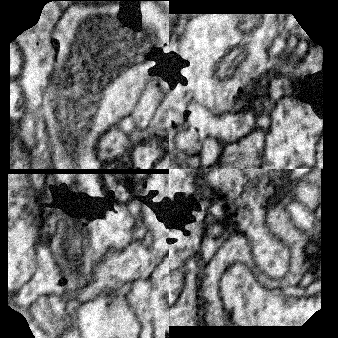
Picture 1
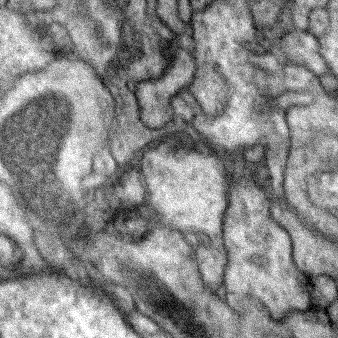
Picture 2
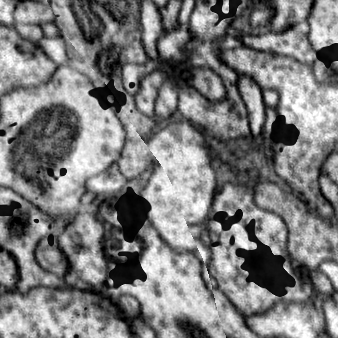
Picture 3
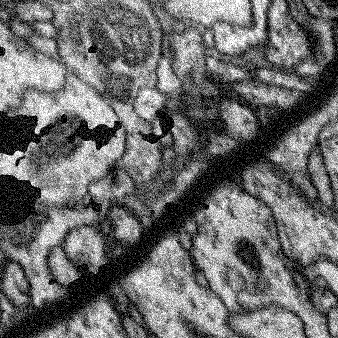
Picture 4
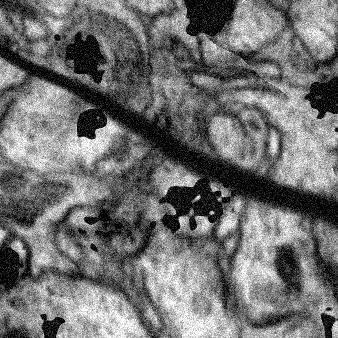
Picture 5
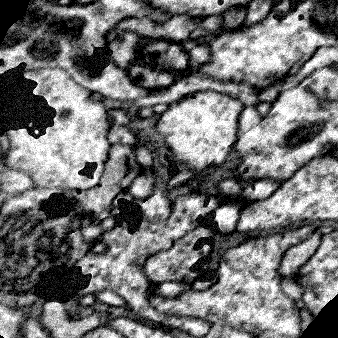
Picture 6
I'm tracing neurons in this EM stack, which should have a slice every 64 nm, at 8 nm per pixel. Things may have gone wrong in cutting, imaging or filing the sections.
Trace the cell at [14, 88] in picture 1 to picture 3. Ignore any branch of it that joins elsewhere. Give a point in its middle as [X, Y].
[4, 272]

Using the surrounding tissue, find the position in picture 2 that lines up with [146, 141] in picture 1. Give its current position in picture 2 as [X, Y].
[126, 174]

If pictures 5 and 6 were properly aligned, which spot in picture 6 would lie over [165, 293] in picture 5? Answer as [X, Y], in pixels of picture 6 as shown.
[232, 46]

